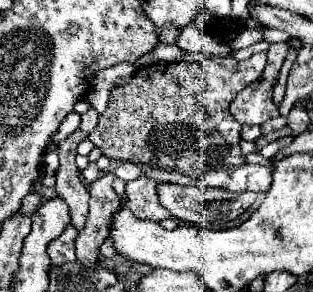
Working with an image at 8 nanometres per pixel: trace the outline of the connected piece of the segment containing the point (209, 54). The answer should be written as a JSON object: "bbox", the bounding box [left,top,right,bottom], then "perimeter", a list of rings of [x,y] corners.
{"bbox":[176,16,225,59],"perimeter":[[[194,16],[194,20],[190,20],[190,24],[182,30],[176,44],[186,52],[203,53],[204,58],[211,59],[215,56],[225,58],[222,55],[222,42],[215,39],[212,34],[200,30],[198,28],[198,18]]]}

